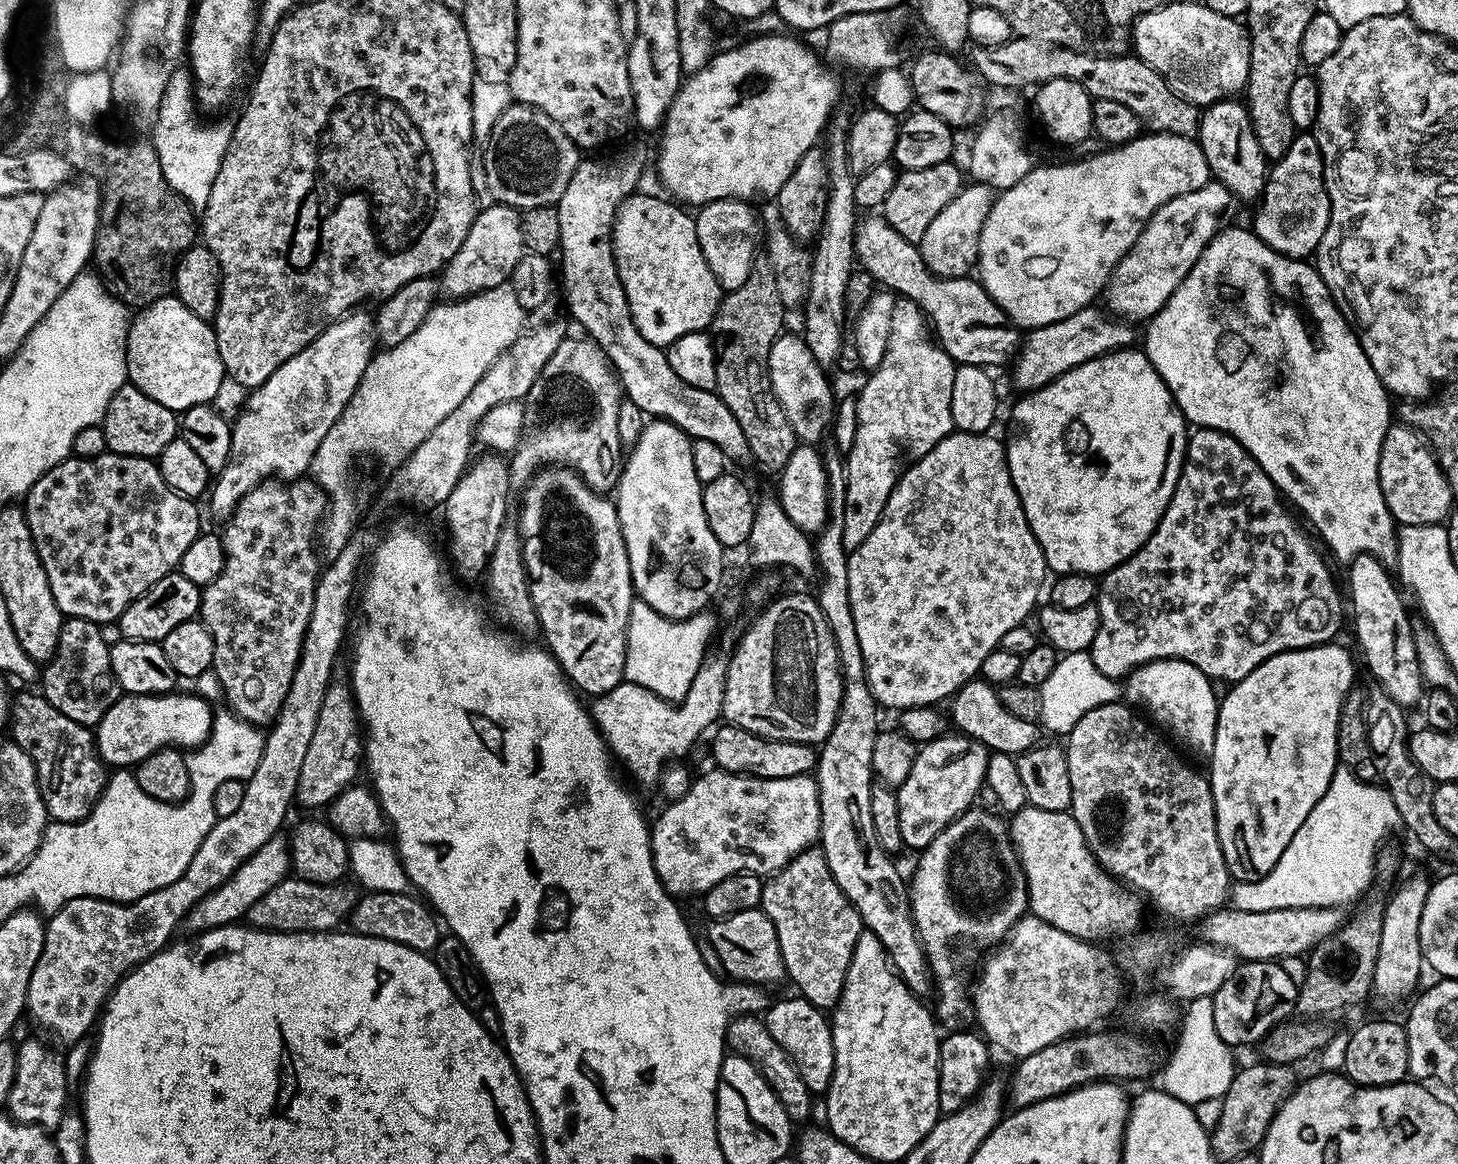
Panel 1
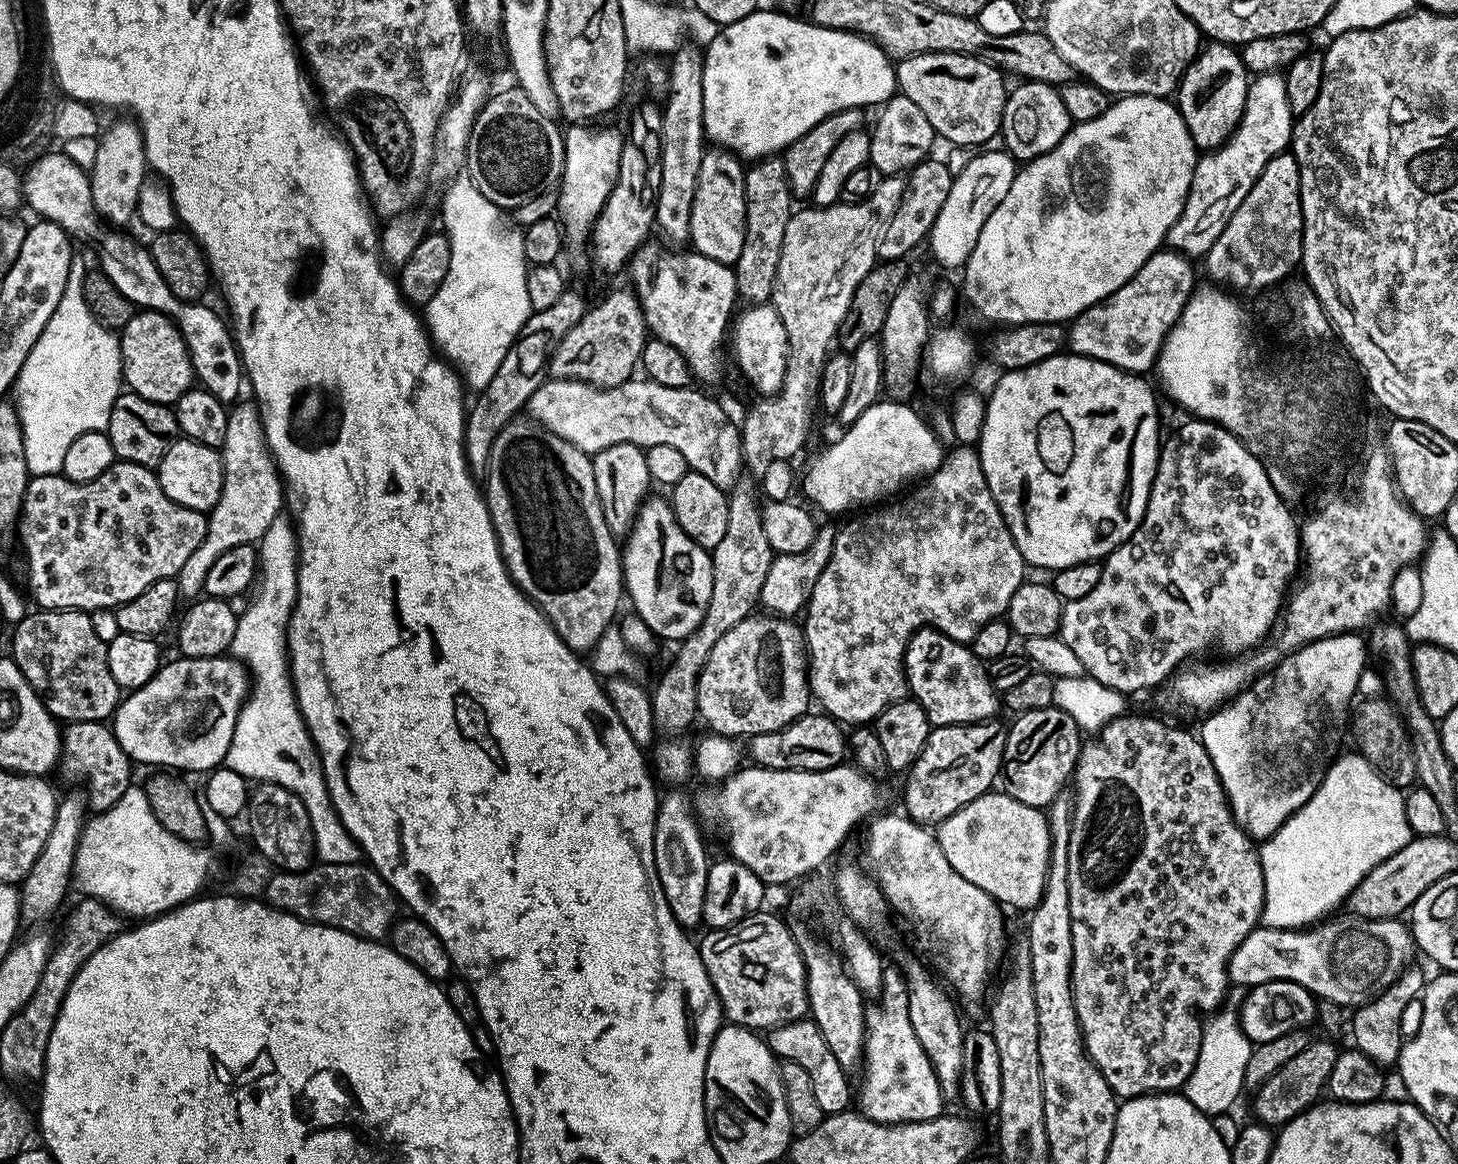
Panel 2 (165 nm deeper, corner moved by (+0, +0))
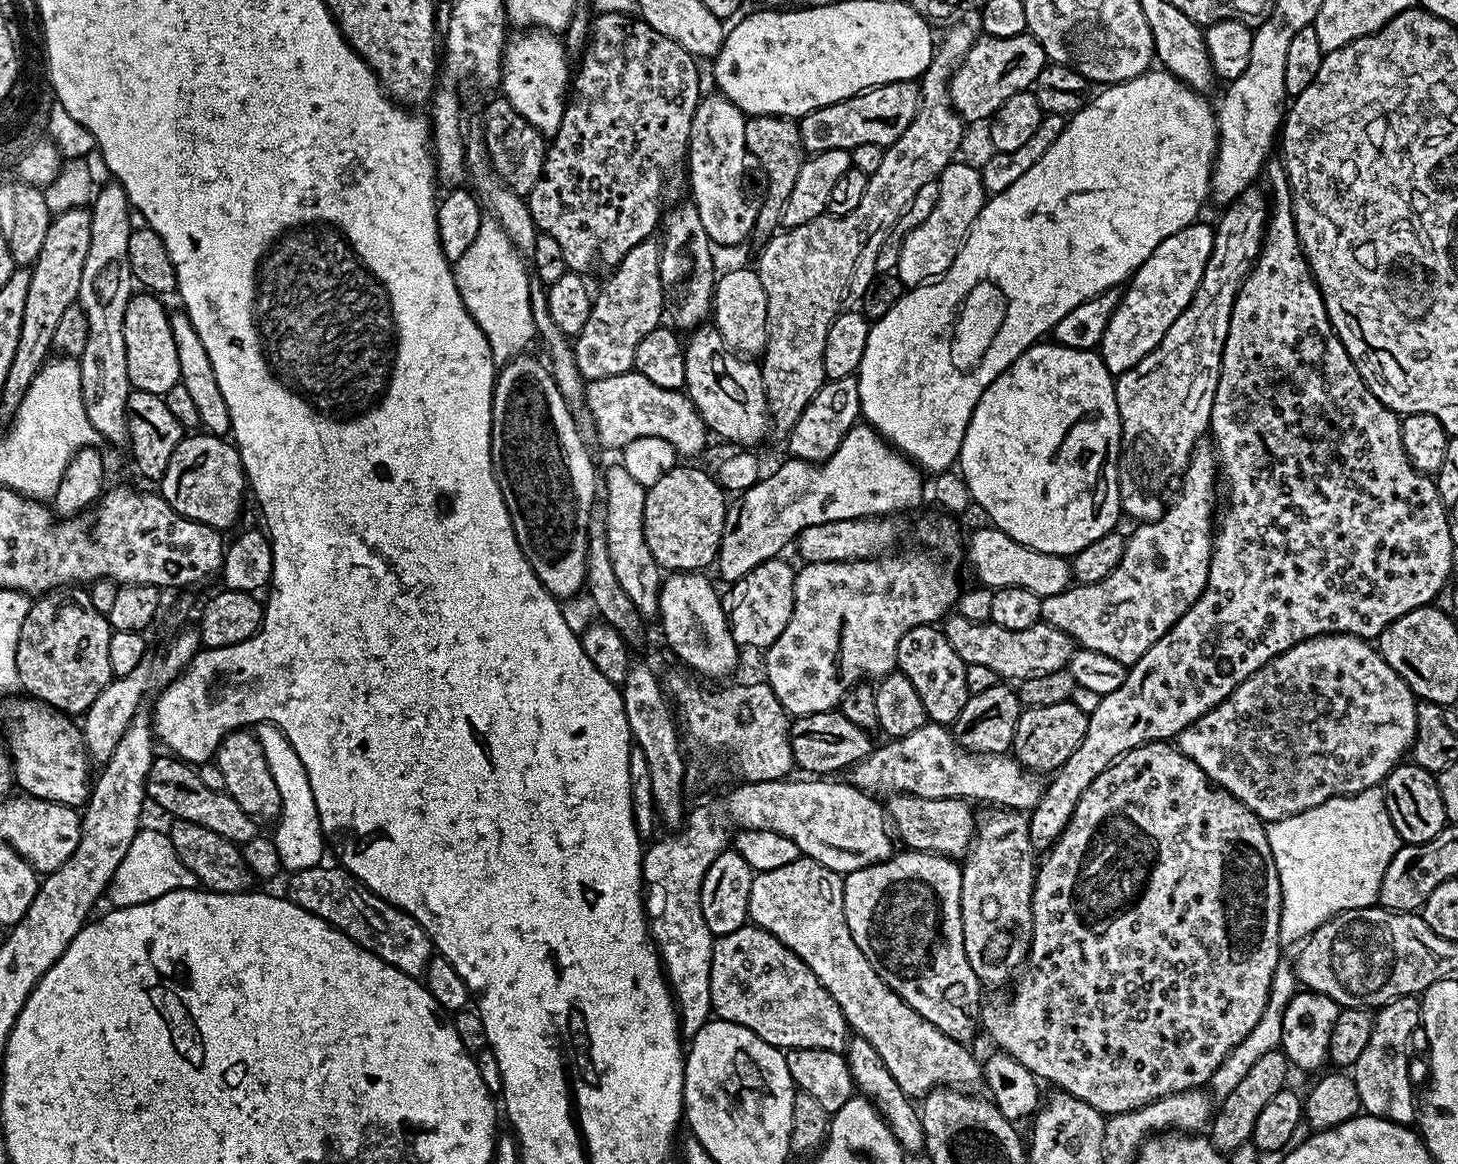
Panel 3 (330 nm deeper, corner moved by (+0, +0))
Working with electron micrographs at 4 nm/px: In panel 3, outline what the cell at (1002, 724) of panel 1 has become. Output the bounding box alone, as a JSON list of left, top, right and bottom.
[896,624,970,726]

